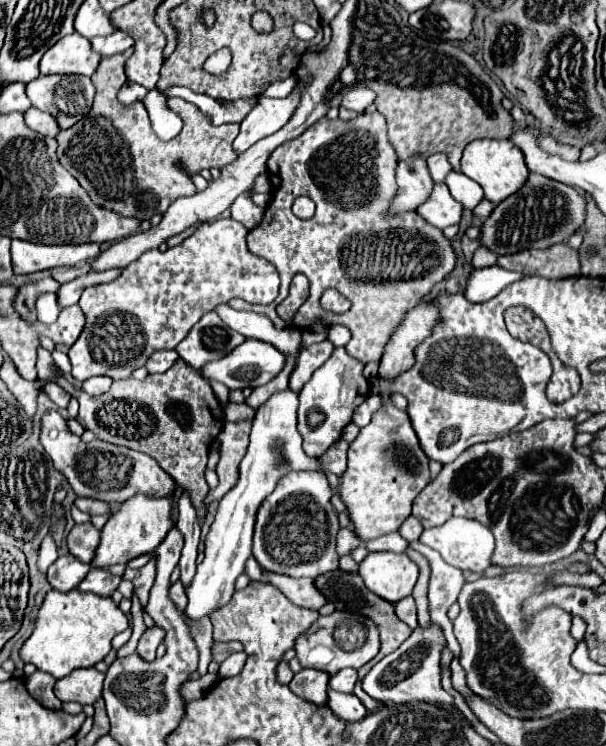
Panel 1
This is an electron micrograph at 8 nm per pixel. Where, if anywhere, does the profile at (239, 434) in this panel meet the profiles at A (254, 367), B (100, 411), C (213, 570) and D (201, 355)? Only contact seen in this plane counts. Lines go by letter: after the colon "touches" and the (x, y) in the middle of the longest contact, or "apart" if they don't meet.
A: apart
B: touches (204, 499)
C: touches (240, 461)
D: apart

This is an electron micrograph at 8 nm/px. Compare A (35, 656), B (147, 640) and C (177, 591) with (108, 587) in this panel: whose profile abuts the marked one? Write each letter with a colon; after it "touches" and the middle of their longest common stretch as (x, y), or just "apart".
A: touches (93, 592)
B: apart
C: apart

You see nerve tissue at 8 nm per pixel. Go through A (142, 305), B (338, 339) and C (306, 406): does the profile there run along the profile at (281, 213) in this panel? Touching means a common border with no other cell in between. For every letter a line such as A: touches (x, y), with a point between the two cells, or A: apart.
A: touches (266, 260)
B: touches (346, 328)
C: touches (352, 356)

